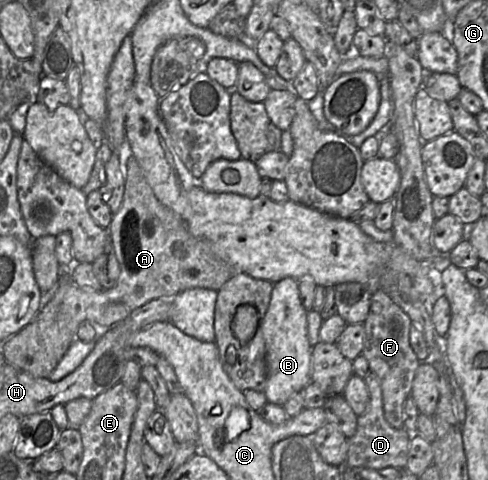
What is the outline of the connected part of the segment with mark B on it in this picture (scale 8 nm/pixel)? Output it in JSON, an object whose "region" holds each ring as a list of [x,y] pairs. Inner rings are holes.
{"region":[[[286,277],[273,284],[270,303],[262,324],[267,366],[264,394],[269,403],[283,406],[294,393],[302,391],[311,382],[313,347],[308,340],[307,313],[301,302],[297,279]]]}

